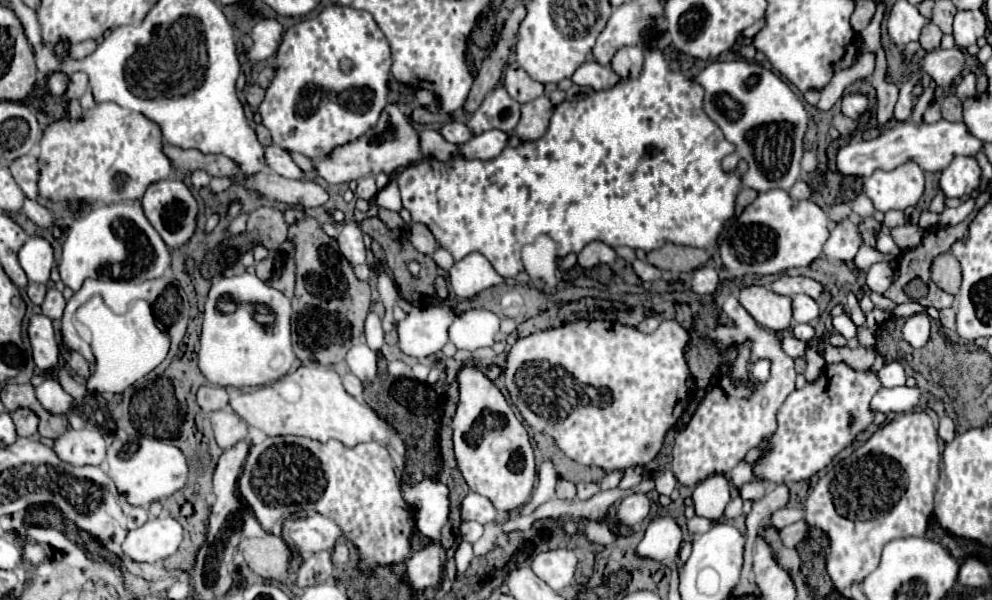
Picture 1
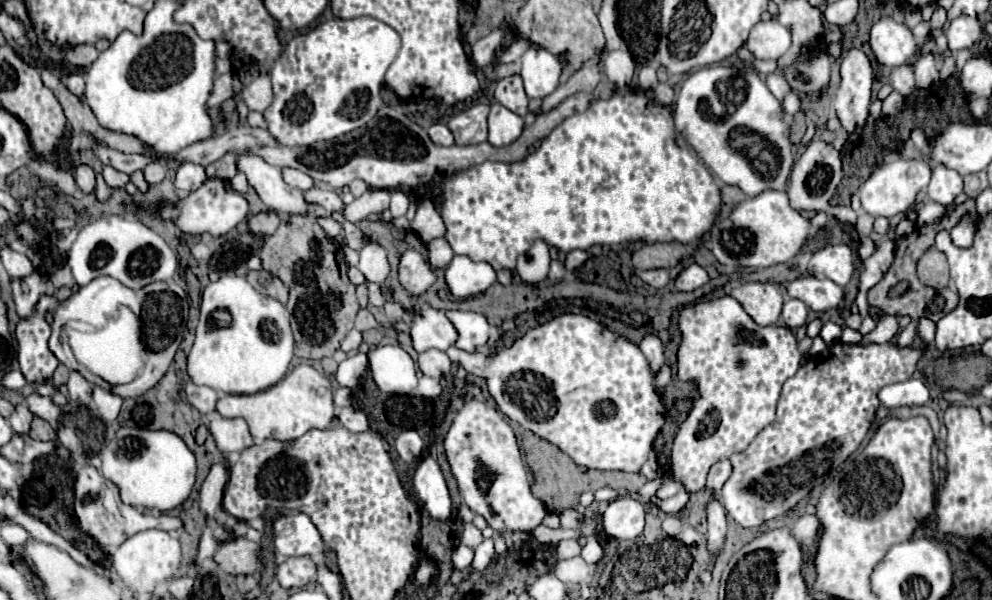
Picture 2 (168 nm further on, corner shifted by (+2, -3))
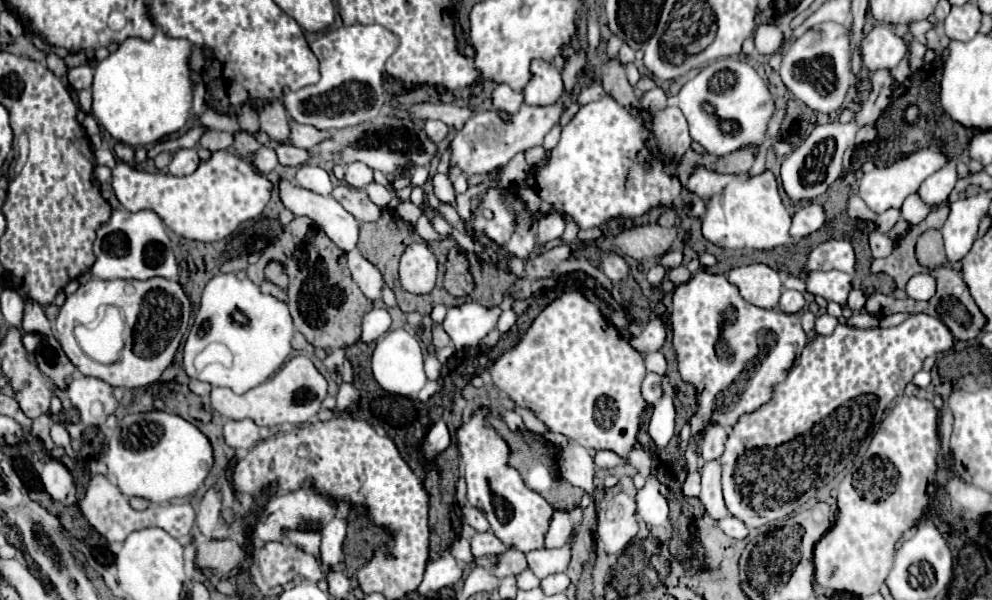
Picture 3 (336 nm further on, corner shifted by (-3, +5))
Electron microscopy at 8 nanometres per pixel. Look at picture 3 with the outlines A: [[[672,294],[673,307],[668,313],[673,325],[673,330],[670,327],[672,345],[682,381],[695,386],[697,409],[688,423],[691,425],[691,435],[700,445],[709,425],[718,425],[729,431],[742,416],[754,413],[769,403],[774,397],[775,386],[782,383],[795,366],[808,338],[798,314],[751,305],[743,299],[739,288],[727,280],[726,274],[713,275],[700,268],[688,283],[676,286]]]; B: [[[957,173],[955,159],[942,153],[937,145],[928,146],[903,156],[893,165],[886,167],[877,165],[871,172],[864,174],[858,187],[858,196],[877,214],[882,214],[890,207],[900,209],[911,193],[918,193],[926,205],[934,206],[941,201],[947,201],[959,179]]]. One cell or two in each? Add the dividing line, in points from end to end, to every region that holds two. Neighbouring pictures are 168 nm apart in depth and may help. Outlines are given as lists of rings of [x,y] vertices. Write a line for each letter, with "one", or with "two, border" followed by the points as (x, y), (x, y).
A: one
B: two, border (949, 158), (918, 187), (916, 192)

